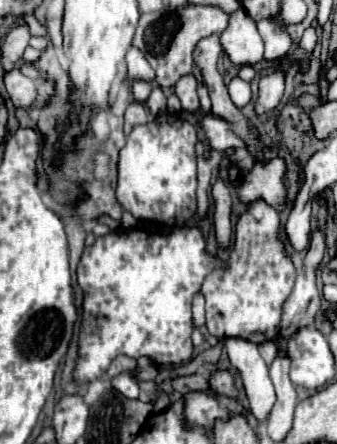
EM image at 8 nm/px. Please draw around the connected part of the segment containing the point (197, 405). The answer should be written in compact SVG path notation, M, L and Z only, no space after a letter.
M190 393L186 397L186 417L188 425L206 425L212 427L216 419L228 419L228 411L220 409L218 399L206 393Z

